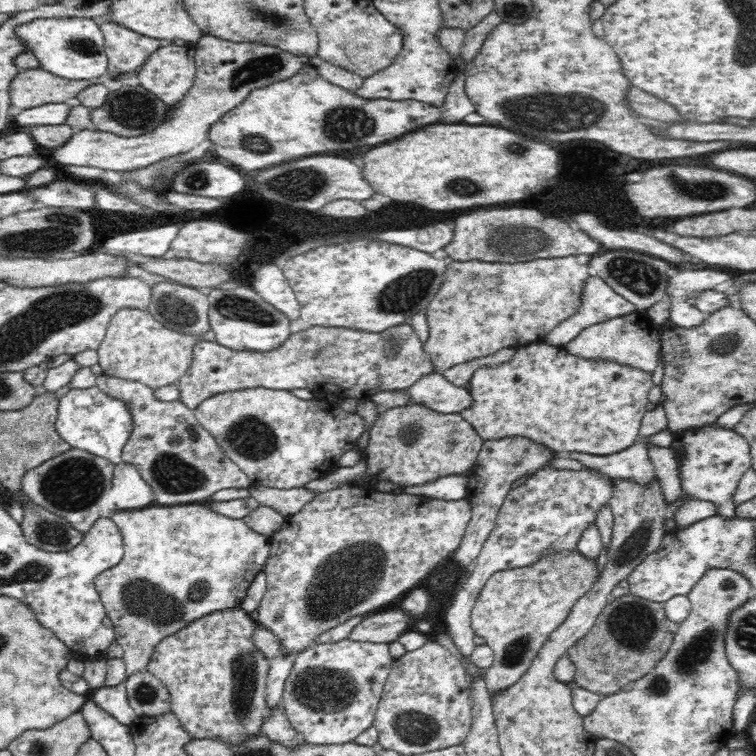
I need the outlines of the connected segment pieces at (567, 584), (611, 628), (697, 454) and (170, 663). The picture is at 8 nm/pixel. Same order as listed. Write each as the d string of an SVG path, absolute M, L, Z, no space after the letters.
M577 551L552 553L527 567L495 572L482 587L471 612L471 627L475 636L486 640L494 651L493 665L485 669L485 683L490 698L494 700L506 689L516 684L526 674L532 661L548 637L566 620L574 603L582 598L598 580L596 563Z
M632 594L610 600L588 634L566 654L577 668L573 682L600 696L630 688L666 656L678 627L666 616L663 603Z
M714 423L674 435L676 435L677 439L672 444L673 449L679 448L679 450L683 450L683 459L681 460L683 492L696 499L717 504L720 516L735 516L736 505L732 501L732 494L738 488L742 475L751 467L751 450L748 441L740 433L736 433L733 428L714 427Z
M241 606L226 608L224 610L210 612L209 615L189 622L184 628L180 628L178 632L174 632L174 634L162 638L162 640L154 646L154 652L152 652L152 656L150 656L150 662L146 664L146 669L154 676L157 676L169 690L171 711L178 717L178 720L180 720L186 732L191 734L191 738L195 738L196 740L219 738L220 740L225 740L226 743L238 743L238 740L244 740L244 738L248 738L248 736L262 733L260 728L269 712L269 708L267 707L266 687L271 659L266 658L264 653L260 652L260 649L257 648L257 644L254 644L253 632L257 631L258 627L260 627L260 624L250 617L245 608Z

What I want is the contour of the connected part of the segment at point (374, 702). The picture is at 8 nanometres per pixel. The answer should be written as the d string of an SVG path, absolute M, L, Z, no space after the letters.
M349 638L336 643L313 643L295 654L293 671L286 679L280 705L285 708L288 720L306 742L318 745L347 744L373 726L393 659L389 643L356 642Z

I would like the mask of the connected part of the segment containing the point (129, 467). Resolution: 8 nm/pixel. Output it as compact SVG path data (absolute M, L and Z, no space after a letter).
M122 462L113 468L109 496L120 511L135 511L155 504L154 491L135 464Z

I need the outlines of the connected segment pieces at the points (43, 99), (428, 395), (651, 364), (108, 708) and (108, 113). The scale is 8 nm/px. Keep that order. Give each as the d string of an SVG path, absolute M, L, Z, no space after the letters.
M43 68L21 70L10 83L11 104L28 109L42 104L76 101L79 92L96 79L64 79Z
M436 370L430 374L422 374L407 388L407 393L414 399L414 404L442 414L461 414L474 404L468 388L455 387Z
M635 310L631 314L598 323L584 328L579 336L562 347L565 347L570 354L582 358L615 360L620 364L654 372L656 362L658 362L658 357L661 354L662 340L659 327L648 320L644 311Z
M124 684L93 689L89 696L99 709L122 724L129 725L138 716L129 704Z
M127 82L119 90L109 92L106 104L93 109L91 119L93 128L102 132L110 132L126 138L140 136L152 132L165 121L171 106L160 100L158 96L135 82Z

